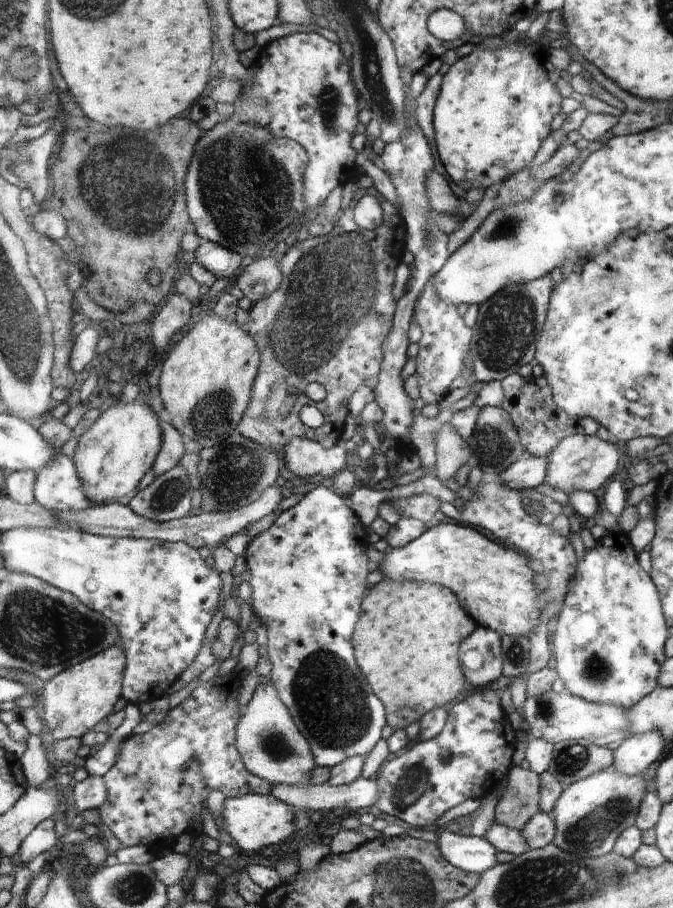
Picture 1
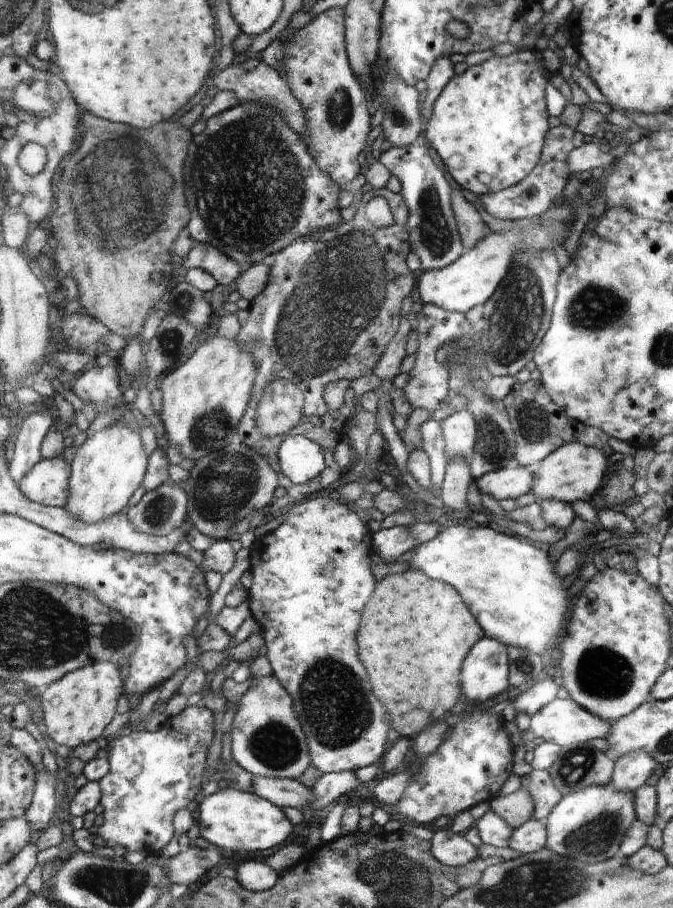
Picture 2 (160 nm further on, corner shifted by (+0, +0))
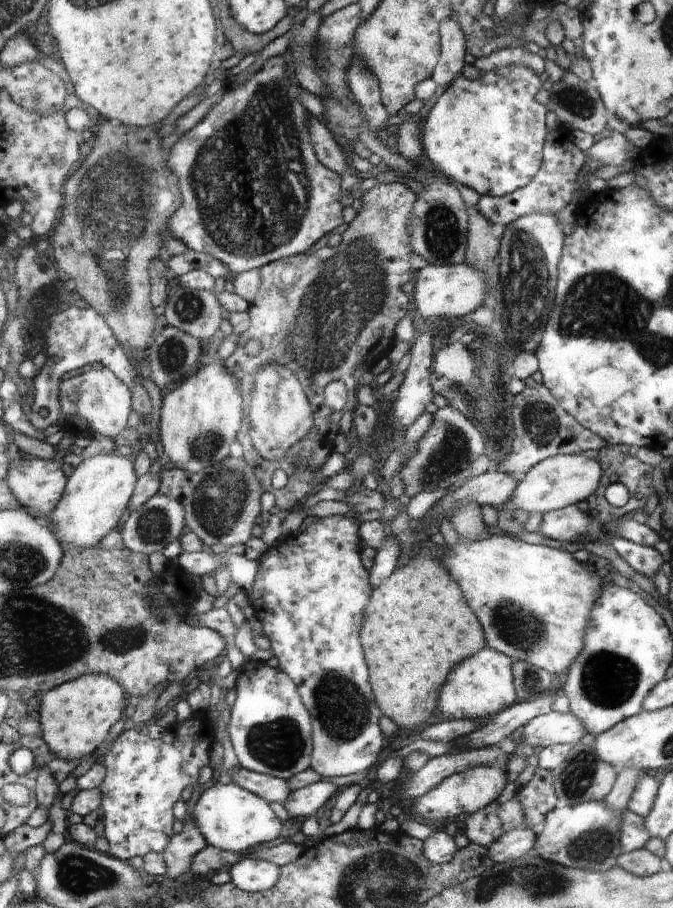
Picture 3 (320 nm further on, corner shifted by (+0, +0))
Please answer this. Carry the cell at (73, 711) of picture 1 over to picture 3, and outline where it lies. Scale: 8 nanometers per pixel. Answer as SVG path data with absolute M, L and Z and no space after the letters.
M91 674L62 683L42 694L39 711L41 737L49 748L49 756L62 760L80 760L98 749L108 736L112 724L122 718L126 706L124 691L118 681L103 674Z

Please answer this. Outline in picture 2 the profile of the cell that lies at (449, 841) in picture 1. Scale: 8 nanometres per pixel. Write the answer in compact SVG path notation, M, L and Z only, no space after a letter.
M448 827L434 831L429 843L432 856L438 862L451 867L464 867L478 854L477 847Z

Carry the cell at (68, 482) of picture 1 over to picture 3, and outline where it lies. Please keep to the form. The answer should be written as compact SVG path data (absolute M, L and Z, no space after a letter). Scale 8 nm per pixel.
M25 455L23 461L9 465L5 481L11 494L19 502L20 508L32 515L46 517L55 510L59 500L63 498L66 476L54 460L32 458Z

